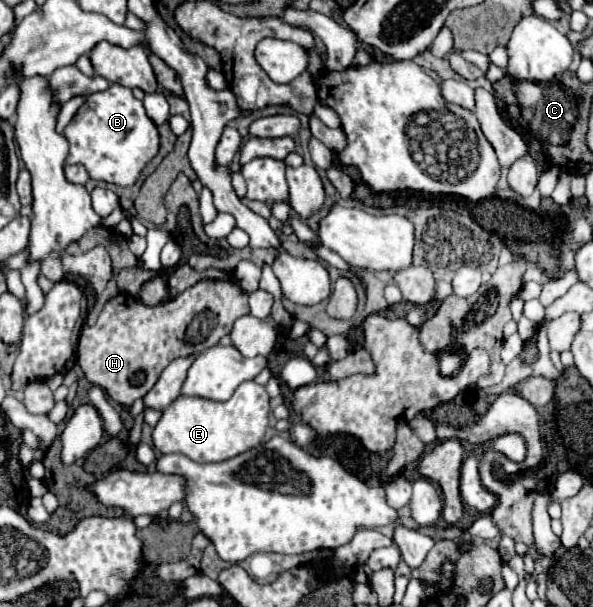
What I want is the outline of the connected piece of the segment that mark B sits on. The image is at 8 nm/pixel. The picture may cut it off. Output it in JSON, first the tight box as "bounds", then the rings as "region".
{"bounds":[65,83,159,187],"region":[[[117,83],[103,93],[93,93],[83,103],[67,125],[65,137],[69,139],[69,165],[81,163],[93,179],[119,187],[133,187],[141,171],[159,151],[159,133],[147,117],[143,103],[133,97],[131,89]]]}

